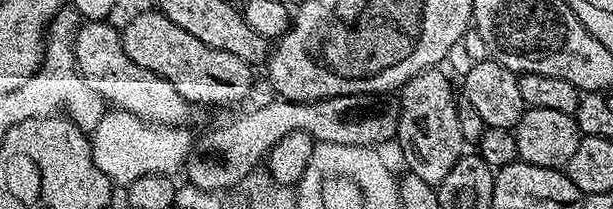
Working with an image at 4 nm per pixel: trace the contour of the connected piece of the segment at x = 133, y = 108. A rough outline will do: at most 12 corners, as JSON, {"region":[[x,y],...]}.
{"region":[[85,21],[73,38],[81,78],[155,125],[194,106],[131,63],[118,26]]}

